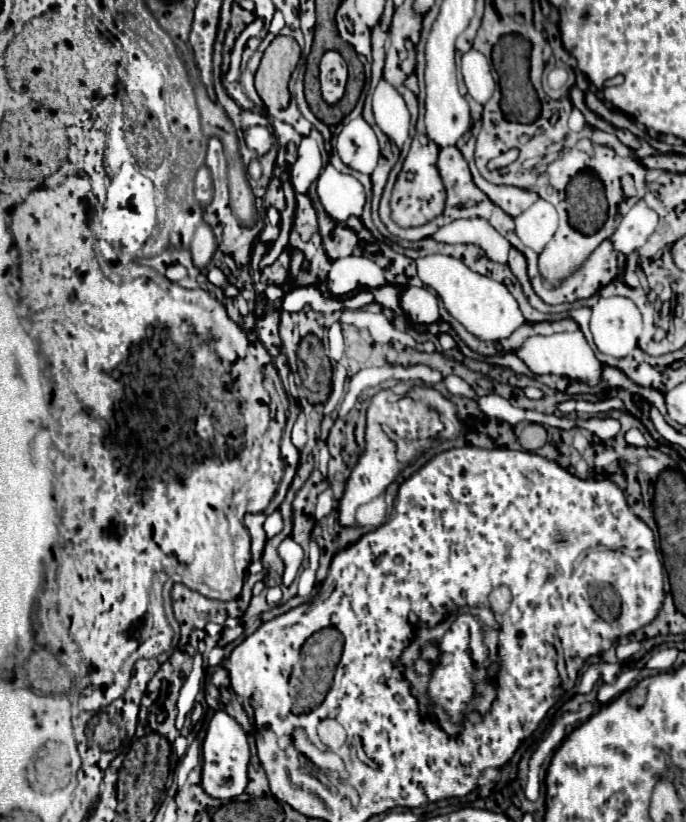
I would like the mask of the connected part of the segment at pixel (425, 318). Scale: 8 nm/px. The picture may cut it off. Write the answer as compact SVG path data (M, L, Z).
M406 287L400 297L400 305L414 323L430 325L440 319L438 297L426 287Z

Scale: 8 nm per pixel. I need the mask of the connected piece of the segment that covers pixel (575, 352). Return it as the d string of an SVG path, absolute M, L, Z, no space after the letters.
M576 329L572 333L554 333L554 335L534 335L534 337L528 337L520 345L516 355L536 375L554 373L554 375L564 375L564 377L582 381L586 385L596 385L598 383L598 373L602 373L602 363L596 359L592 347L588 345L588 341L586 341L586 337L582 335L580 329Z

